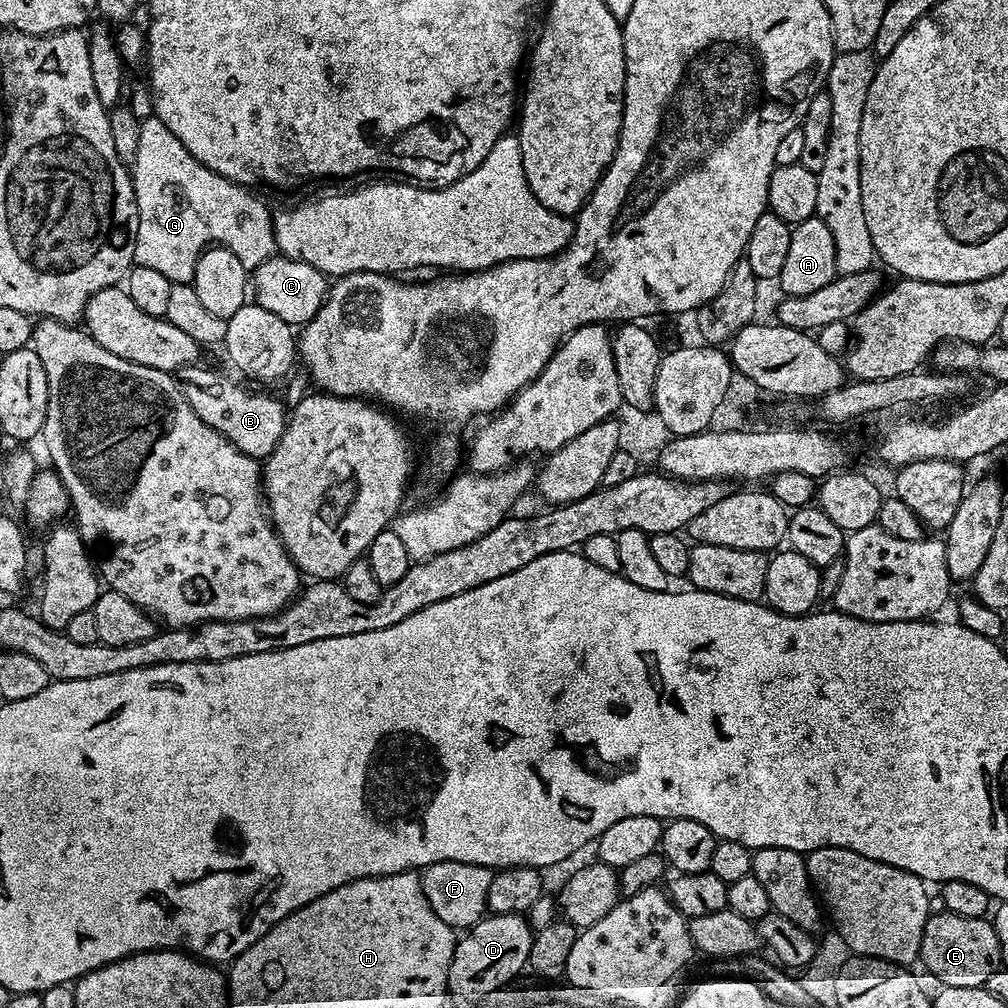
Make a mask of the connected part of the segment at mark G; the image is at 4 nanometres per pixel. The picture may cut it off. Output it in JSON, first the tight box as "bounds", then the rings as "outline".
{"bounds":[130,116,278,284],"outline":[[[155,116],[145,117],[142,121],[141,137],[138,140],[138,151],[135,155],[135,162],[130,166],[132,173],[132,186],[135,194],[136,201],[138,202],[139,210],[139,230],[138,238],[135,239],[135,265],[151,268],[157,270],[157,272],[163,274],[168,278],[172,284],[189,284],[194,279],[195,268],[197,260],[203,253],[203,251],[213,245],[219,245],[228,247],[234,255],[240,260],[242,266],[246,268],[248,272],[255,271],[257,266],[261,265],[262,262],[268,260],[272,256],[277,255],[278,246],[276,240],[276,231],[273,230],[274,216],[273,213],[269,212],[267,206],[254,195],[245,185],[236,184],[230,182],[229,179],[222,178],[221,175],[214,174],[206,166],[202,166],[200,162],[188,150],[182,145],[182,142],[178,138],[174,137],[174,134],[167,129],[166,124]]]}

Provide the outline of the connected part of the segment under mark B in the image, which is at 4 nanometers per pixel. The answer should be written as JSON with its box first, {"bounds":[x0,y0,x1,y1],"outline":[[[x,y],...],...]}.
{"bounds":[174,363,285,461],"outline":[[[199,363],[187,364],[185,368],[176,369],[174,373],[186,402],[190,402],[190,410],[194,410],[194,414],[198,414],[198,418],[202,418],[206,426],[218,430],[218,434],[222,434],[231,444],[238,446],[242,454],[263,461],[276,449],[284,433],[285,401],[280,398],[275,400],[264,392],[251,392],[220,372],[200,367]]]}

